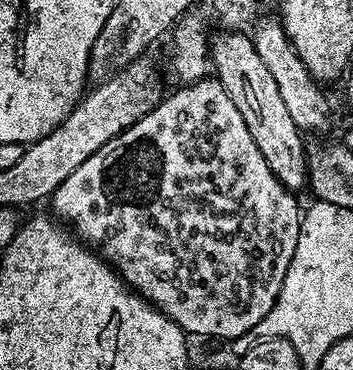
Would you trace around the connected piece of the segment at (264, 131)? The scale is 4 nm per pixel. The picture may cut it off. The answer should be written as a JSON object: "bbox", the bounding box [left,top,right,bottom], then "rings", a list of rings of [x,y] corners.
{"bbox":[208,30,308,194],"rings":[[[220,30],[218,32],[216,36],[209,37],[210,54],[208,59],[212,65],[213,75],[222,83],[222,89],[228,94],[228,98],[232,98],[236,110],[240,110],[240,114],[244,118],[244,126],[248,126],[248,134],[252,134],[252,142],[256,142],[256,146],[260,146],[260,154],[264,154],[264,162],[268,162],[268,170],[272,170],[272,174],[276,174],[276,178],[285,188],[295,194],[301,193],[301,188],[305,189],[308,184],[306,144],[303,133],[299,132],[296,122],[292,122],[292,117],[288,115],[280,90],[276,87],[276,81],[268,71],[268,66],[264,66],[260,54],[256,54],[253,39],[242,30]]]}

